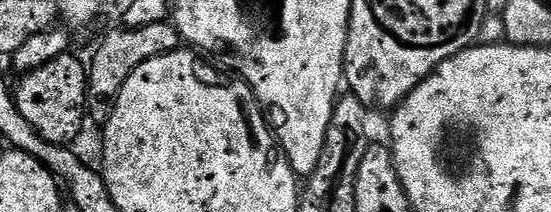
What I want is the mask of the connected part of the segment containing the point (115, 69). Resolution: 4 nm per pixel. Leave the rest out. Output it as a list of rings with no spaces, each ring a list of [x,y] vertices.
[[[166,20],[159,24],[147,24],[143,28],[120,28],[113,30],[97,46],[93,59],[87,62],[87,94],[97,102],[108,103],[127,84],[127,76],[139,68],[147,60],[155,56],[169,54],[182,45],[181,36],[172,21]]]

